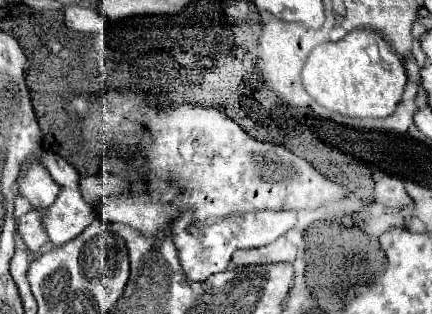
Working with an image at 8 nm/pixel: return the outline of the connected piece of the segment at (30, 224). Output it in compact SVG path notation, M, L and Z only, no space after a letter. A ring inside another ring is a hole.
M28 212L26 216L18 218L18 234L24 242L24 246L28 248L28 252L36 254L40 252L40 248L48 242L48 236L44 232L44 228L40 226L40 212Z

